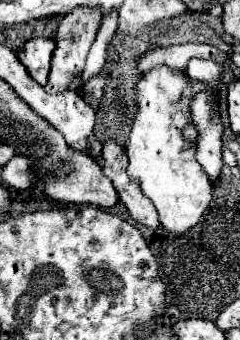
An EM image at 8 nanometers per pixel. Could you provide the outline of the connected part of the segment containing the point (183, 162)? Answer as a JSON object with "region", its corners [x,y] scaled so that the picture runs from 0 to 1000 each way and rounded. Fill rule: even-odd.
{"region":[[[650,191],[617,215],[592,221],[567,262],[567,338],[550,356],[542,409],[525,421],[525,450],[542,468],[533,515],[592,544],[600,574],[642,597],[667,632],[667,656],[717,679],[717,685],[767,685],[775,674],[808,668],[858,609],[883,591],[883,532],[850,509],[842,485],[817,474],[817,426],[775,421],[767,379],[800,362],[800,326],[792,326],[792,291],[767,285],[767,262],[792,250],[792,232],[767,203],[717,203],[700,191]]]}

